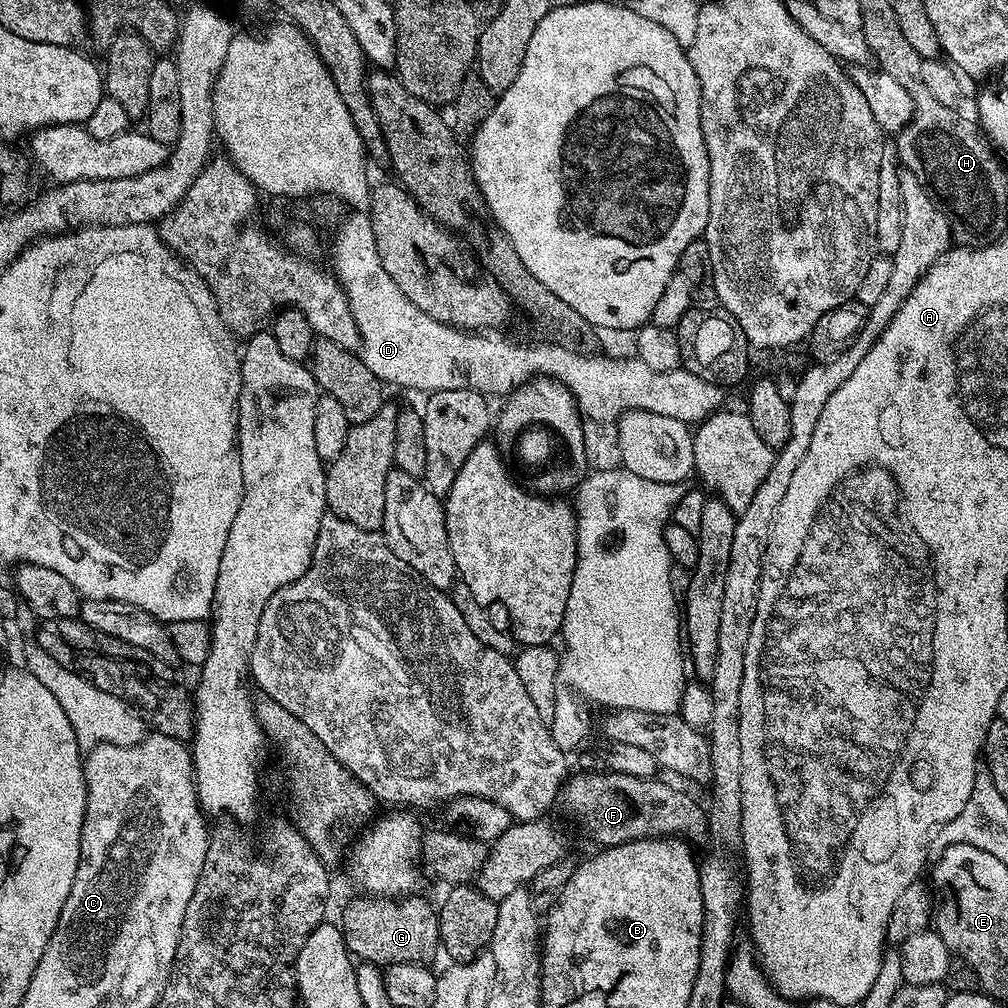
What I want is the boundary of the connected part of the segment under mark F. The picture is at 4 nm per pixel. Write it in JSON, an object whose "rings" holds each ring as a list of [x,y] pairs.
{"rings":[[[607,770],[577,771],[565,779],[559,803],[580,824],[588,824],[600,846],[625,844],[631,840],[679,838],[685,842],[704,840],[708,834],[708,818],[702,804],[688,792],[667,784],[661,778],[643,780],[630,774]]]}

